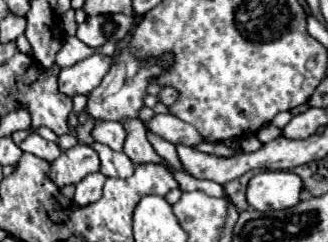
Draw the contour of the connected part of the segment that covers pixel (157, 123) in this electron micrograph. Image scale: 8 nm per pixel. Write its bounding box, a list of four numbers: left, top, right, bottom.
[147,113,203,145]

